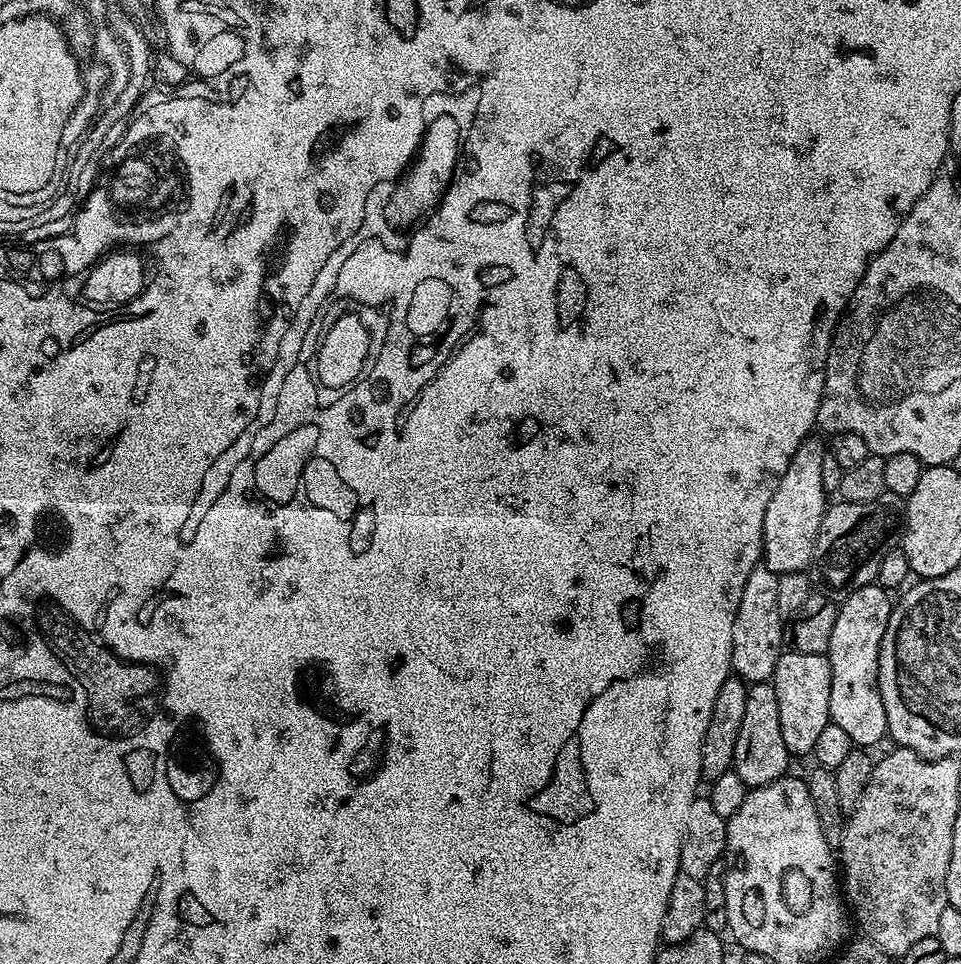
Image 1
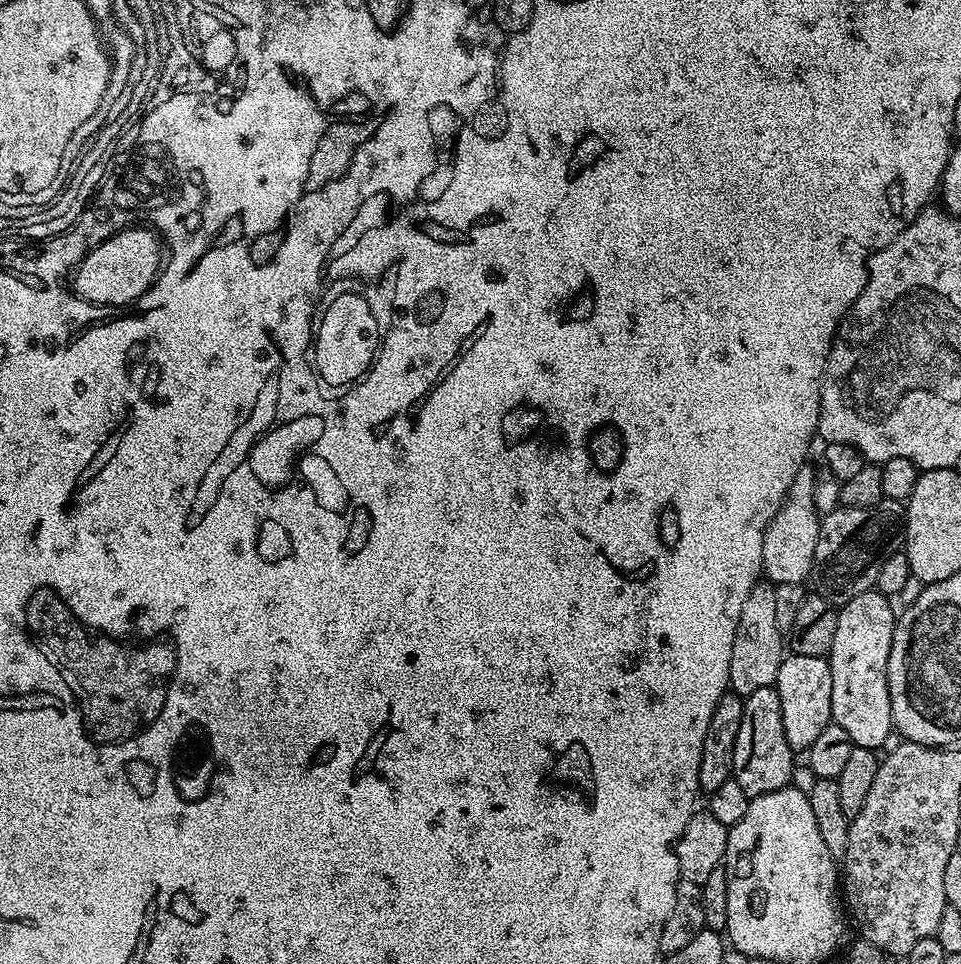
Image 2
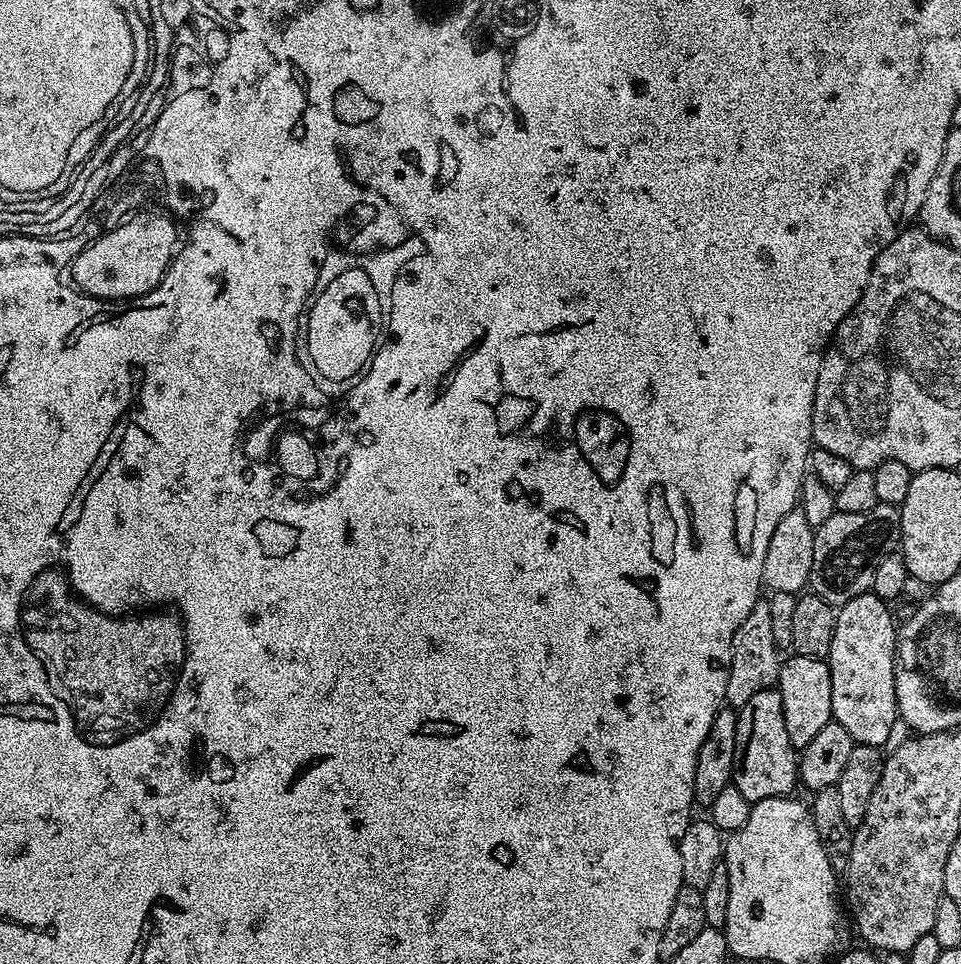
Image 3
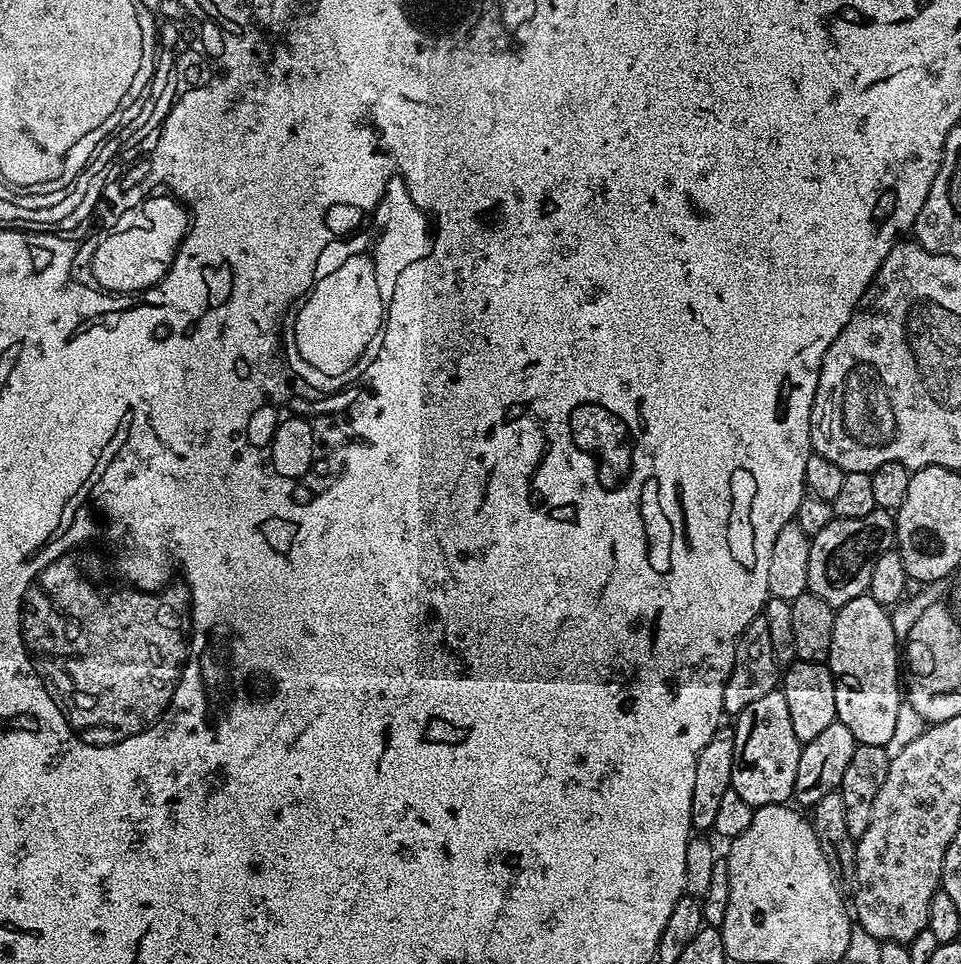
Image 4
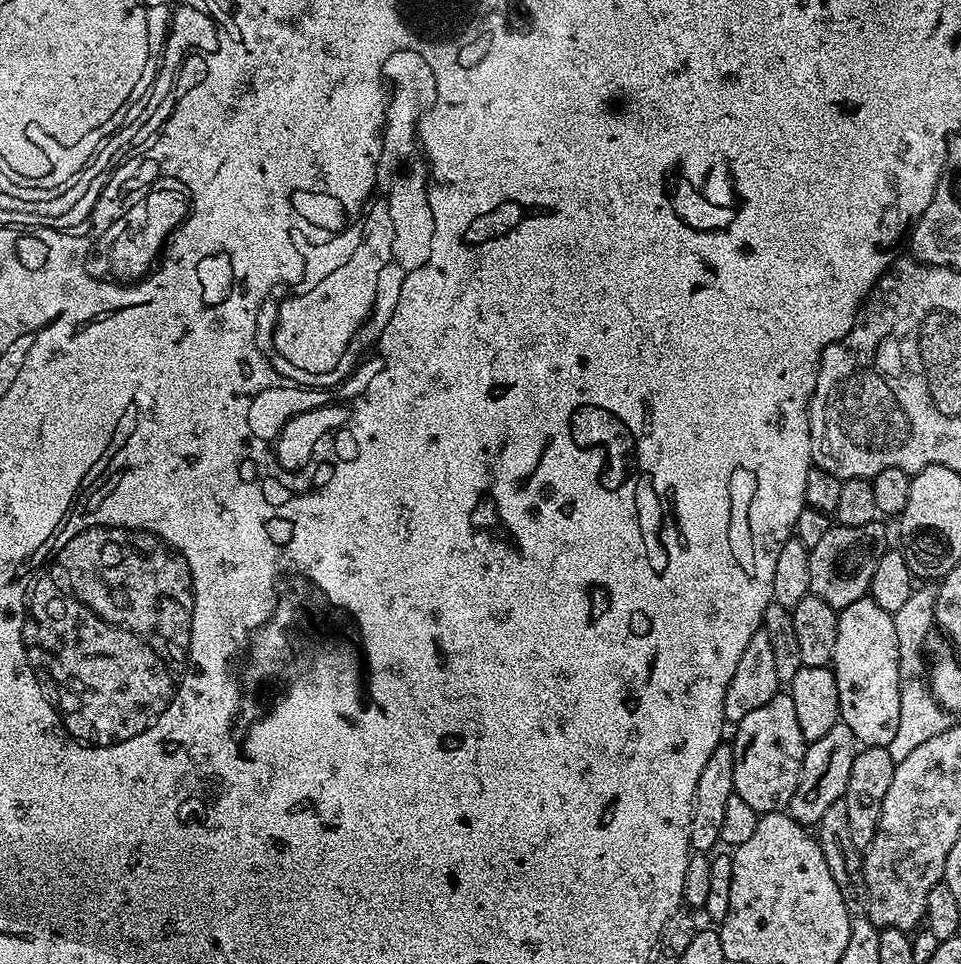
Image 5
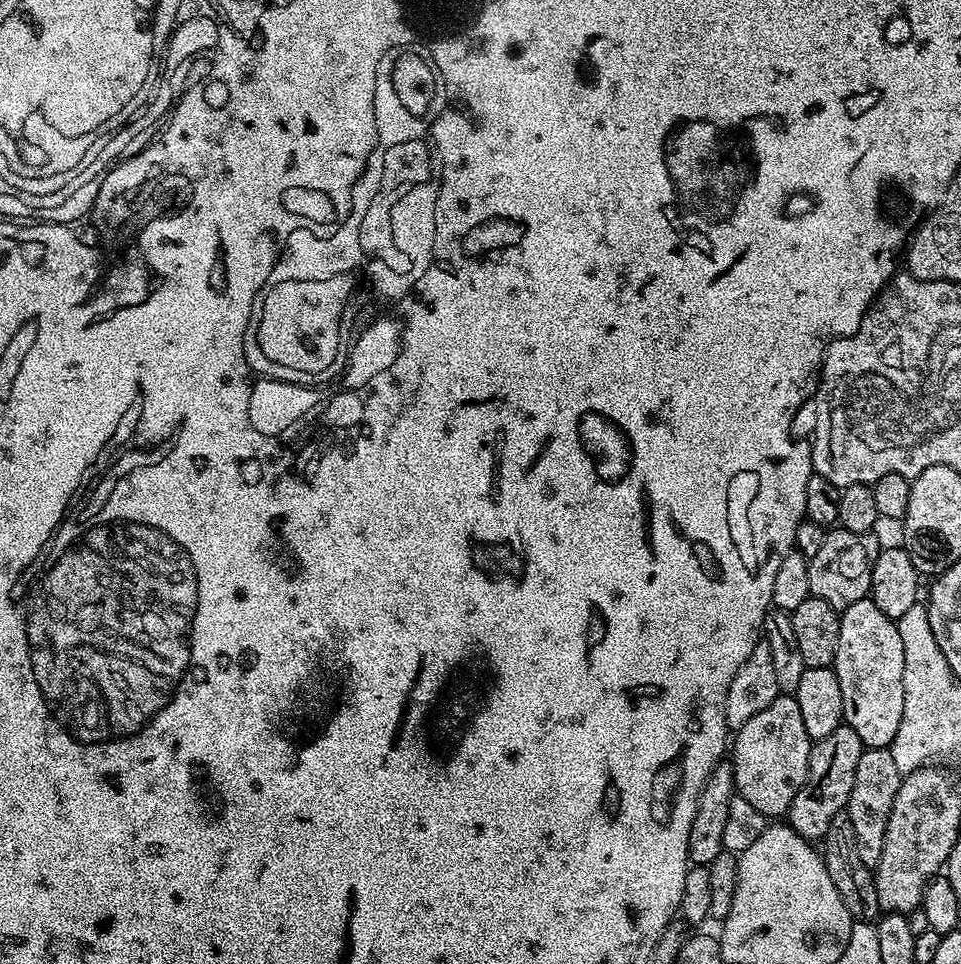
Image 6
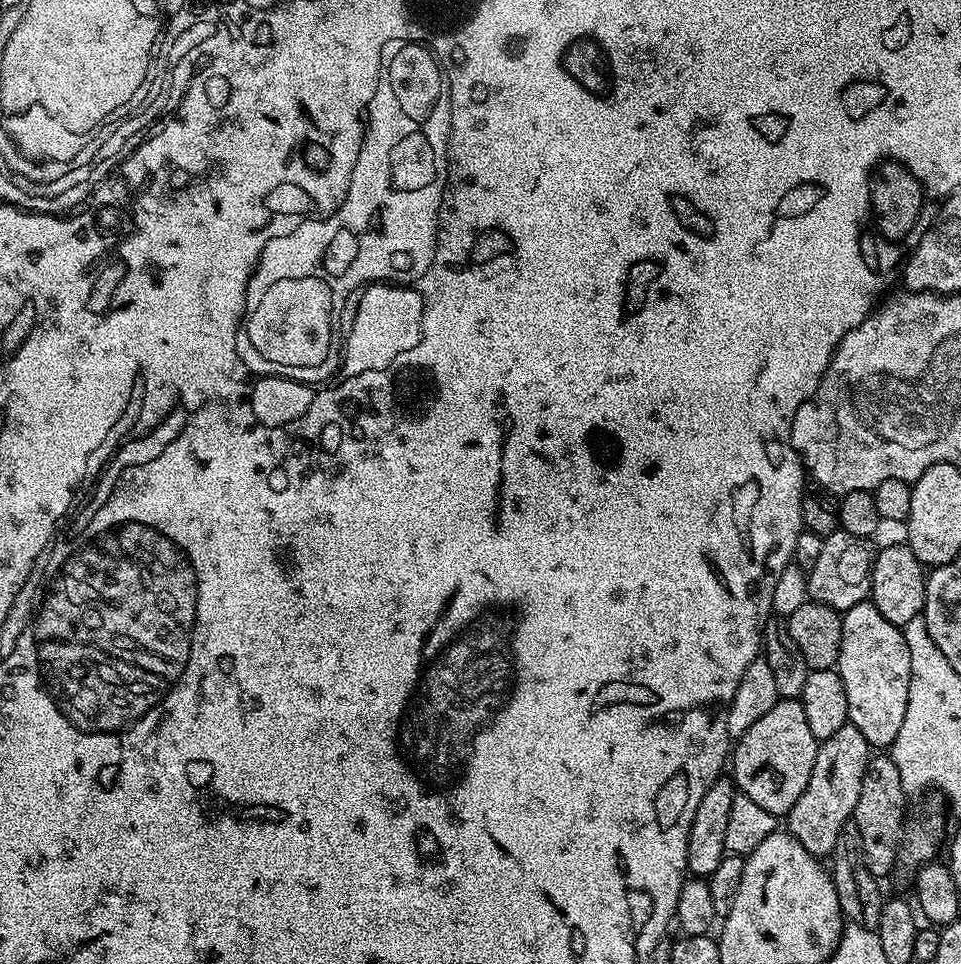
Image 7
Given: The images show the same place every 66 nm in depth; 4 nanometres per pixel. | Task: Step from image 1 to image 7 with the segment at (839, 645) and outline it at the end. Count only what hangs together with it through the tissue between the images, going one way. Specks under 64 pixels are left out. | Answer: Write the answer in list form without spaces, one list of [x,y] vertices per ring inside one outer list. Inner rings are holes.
[[[871,599],[843,613],[838,671],[846,686],[848,723],[862,730],[862,738],[873,749],[891,749],[910,698],[910,650],[906,650],[901,625],[882,618]]]

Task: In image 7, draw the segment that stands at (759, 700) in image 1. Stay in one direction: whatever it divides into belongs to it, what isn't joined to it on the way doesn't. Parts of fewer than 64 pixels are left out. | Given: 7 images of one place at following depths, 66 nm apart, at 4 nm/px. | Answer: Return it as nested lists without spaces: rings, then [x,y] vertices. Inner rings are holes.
[[[780,699],[777,704],[770,706],[770,711],[762,714],[762,718],[758,718],[758,722],[754,722],[754,726],[750,726],[750,730],[746,730],[746,734],[742,734],[734,744],[730,752],[730,773],[731,779],[734,781],[737,789],[746,797],[751,798],[754,802],[758,802],[758,806],[762,806],[762,810],[770,810],[770,814],[774,814],[777,818],[787,817],[788,812],[794,806],[794,802],[798,802],[798,798],[802,798],[802,790],[806,790],[806,782],[810,782],[810,770],[814,770],[814,758],[816,757],[816,749],[818,742],[814,738],[814,734],[810,734],[810,726],[806,723],[806,710],[800,705],[799,699],[785,700]]]

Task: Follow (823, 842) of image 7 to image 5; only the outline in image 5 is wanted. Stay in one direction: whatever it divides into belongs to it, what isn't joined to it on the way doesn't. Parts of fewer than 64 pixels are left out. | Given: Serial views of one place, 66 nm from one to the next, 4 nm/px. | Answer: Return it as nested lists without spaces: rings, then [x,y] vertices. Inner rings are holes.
[[[842,722],[830,726],[828,733],[822,734],[822,738],[811,741],[804,749],[798,786],[786,809],[788,815],[805,826],[819,824],[822,814],[826,814],[826,810],[834,806],[834,802],[844,799],[846,782],[850,782],[850,770],[854,766],[857,751],[858,741],[854,730],[850,730],[850,726]]]

